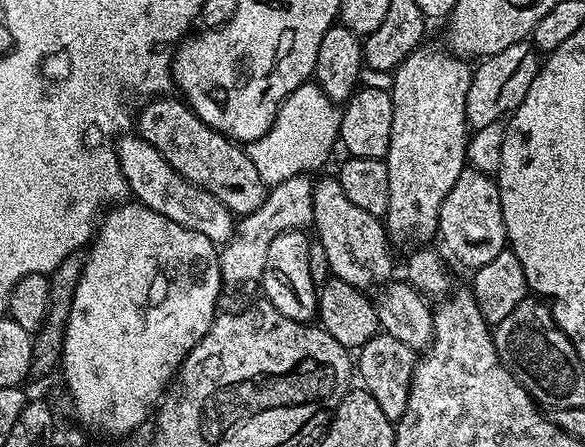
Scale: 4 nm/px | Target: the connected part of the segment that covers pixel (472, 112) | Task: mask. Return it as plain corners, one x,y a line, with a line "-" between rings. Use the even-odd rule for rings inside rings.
523,41
500,49
500,53
485,56
473,68
468,85
466,102
466,121
474,131
484,129
503,117
509,116
524,101
540,66
540,55
533,42
-
479,66
479,67
478,67
-
503,115
503,117
501,116

